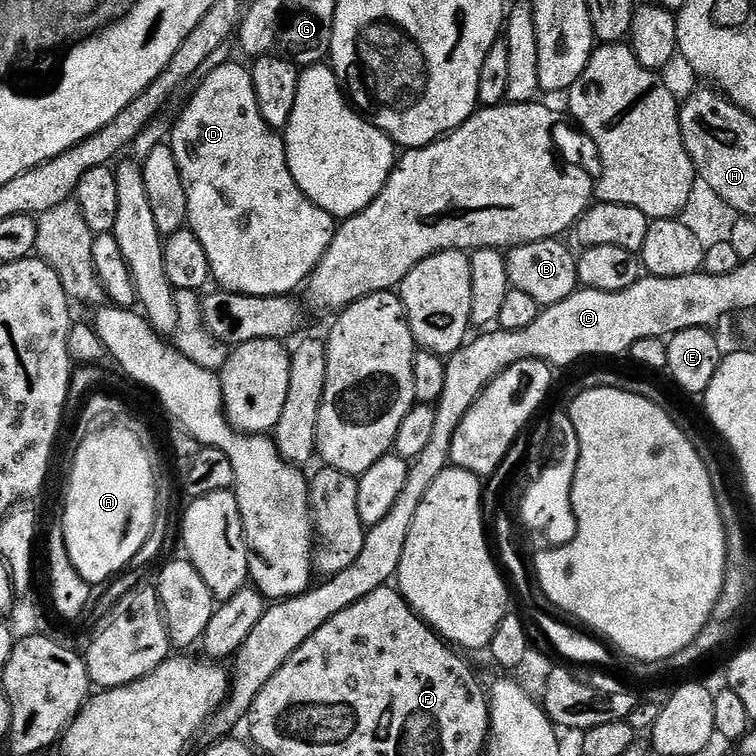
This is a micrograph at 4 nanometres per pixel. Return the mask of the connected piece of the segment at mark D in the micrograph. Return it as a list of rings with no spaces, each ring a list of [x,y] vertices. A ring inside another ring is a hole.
[[[220,64],[212,73],[210,72],[199,81],[199,84],[201,83],[200,89],[193,94],[188,108],[181,110],[180,121],[177,122],[176,129],[172,132],[172,140],[170,139],[170,147],[174,158],[178,162],[178,170],[186,190],[186,202],[188,203],[187,227],[194,233],[198,242],[201,243],[202,250],[206,252],[211,279],[213,281],[217,280],[225,288],[223,289],[225,293],[261,298],[265,296],[288,296],[303,280],[305,283],[311,277],[320,264],[320,259],[328,253],[333,236],[326,236],[324,228],[334,228],[333,217],[325,215],[320,208],[313,207],[303,195],[294,198],[300,191],[288,169],[288,159],[284,153],[283,139],[268,127],[268,123],[265,122],[258,110],[258,98],[254,94],[251,71],[247,67],[243,68],[240,64]],[[256,212],[266,212],[266,218],[258,218]]]

